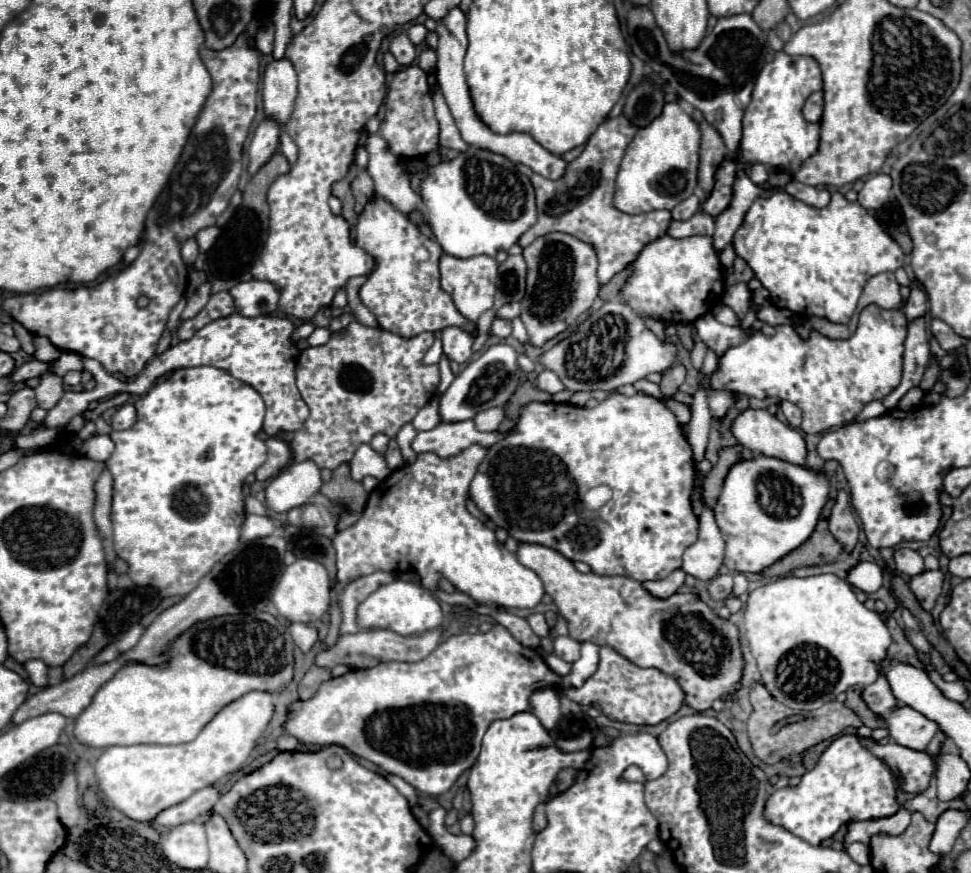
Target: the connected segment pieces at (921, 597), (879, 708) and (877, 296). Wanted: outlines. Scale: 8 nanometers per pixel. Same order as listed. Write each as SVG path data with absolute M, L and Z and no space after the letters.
M925 571L925 573L917 575L917 577L911 577L909 587L915 593L917 601L921 603L921 607L925 611L931 611L935 607L937 597L941 595L943 573L941 571Z
M881 675L875 683L867 685L861 693L863 701L867 703L867 707L877 715L877 717L885 717L887 713L895 711L899 707L897 699L893 697L893 693L889 691L889 685L885 683L885 677Z
M879 273L867 281L855 317L859 317L859 313L871 303L879 305L881 309L903 309L903 297L897 293L897 281L893 279L893 273Z

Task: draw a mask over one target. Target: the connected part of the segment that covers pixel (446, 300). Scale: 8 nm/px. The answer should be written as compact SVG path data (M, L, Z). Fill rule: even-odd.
M373 195L359 213L355 231L355 245L365 249L377 263L375 271L371 271L367 281L361 285L359 297L363 305L377 317L381 329L401 337L415 337L425 331L441 331L449 325L463 327L461 323L465 323L467 329L477 335L477 329L473 329L461 313L457 317L453 299L439 287L437 261L441 247L433 239L425 237L407 215L401 215L387 199ZM421 247L429 251L429 259L425 261L417 261L415 257L417 249Z

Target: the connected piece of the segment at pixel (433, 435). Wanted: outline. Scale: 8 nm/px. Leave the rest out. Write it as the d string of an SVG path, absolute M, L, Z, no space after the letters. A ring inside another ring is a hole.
M441 421L435 429L417 433L411 447L415 453L431 451L439 457L451 457L461 453L469 445L479 443L483 447L491 447L501 439L505 439L505 433L499 433L499 431L481 433L477 431L473 421L455 421L455 423Z

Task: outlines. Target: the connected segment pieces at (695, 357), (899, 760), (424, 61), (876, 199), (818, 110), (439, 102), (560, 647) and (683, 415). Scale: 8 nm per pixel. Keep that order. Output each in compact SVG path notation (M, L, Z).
M695 341L695 347L693 347L693 351L691 351L691 361L693 361L693 367L701 367L703 365L703 357L705 357L705 353L707 353L707 345L703 343L703 341Z
M861 739L861 743L879 759L883 759L889 769L897 775L899 789L905 793L919 793L927 789L929 779L935 771L935 765L927 753L909 751L897 743L879 745L873 739Z
M423 49L419 55L419 67L427 73L435 71L435 63L437 63L437 53L433 49Z
M873 175L865 181L863 189L859 191L859 205L865 209L879 209L883 203L889 199L889 189L891 189L891 177L889 175Z
M817 91L807 99L807 103L803 107L803 115L807 121L819 121L821 119L821 115L823 115L823 91Z
M433 85L433 101L435 101L435 115L437 115L437 121L439 121L439 145L441 147L451 147L451 149L457 149L457 151L465 151L469 145L461 139L459 131L457 131L457 125L453 121L453 115L439 91L437 85Z
M557 637L553 641L555 647L555 655L559 655L561 659L565 659L567 663L575 663L579 659L579 651L581 651L581 643L571 639L571 637Z
M667 399L667 401L665 401L665 405L673 411L673 415L677 417L677 421L679 421L679 423L689 423L689 419L691 419L691 411L689 411L689 407L687 407L687 405L677 403L675 399Z

